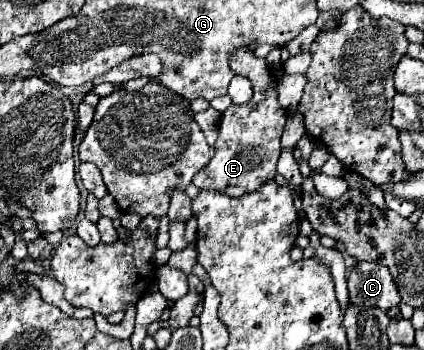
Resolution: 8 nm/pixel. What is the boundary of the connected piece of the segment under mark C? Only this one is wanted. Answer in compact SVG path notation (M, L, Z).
M357 262L347 278L349 300L359 308L389 310L401 302L389 268L373 262Z

